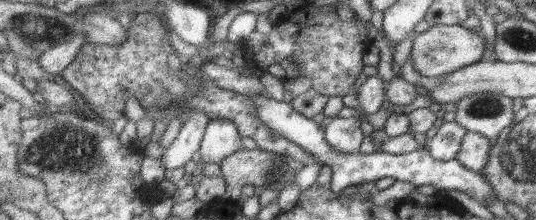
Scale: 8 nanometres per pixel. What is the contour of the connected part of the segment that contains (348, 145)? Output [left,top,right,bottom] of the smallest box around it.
[324,116,363,153]

